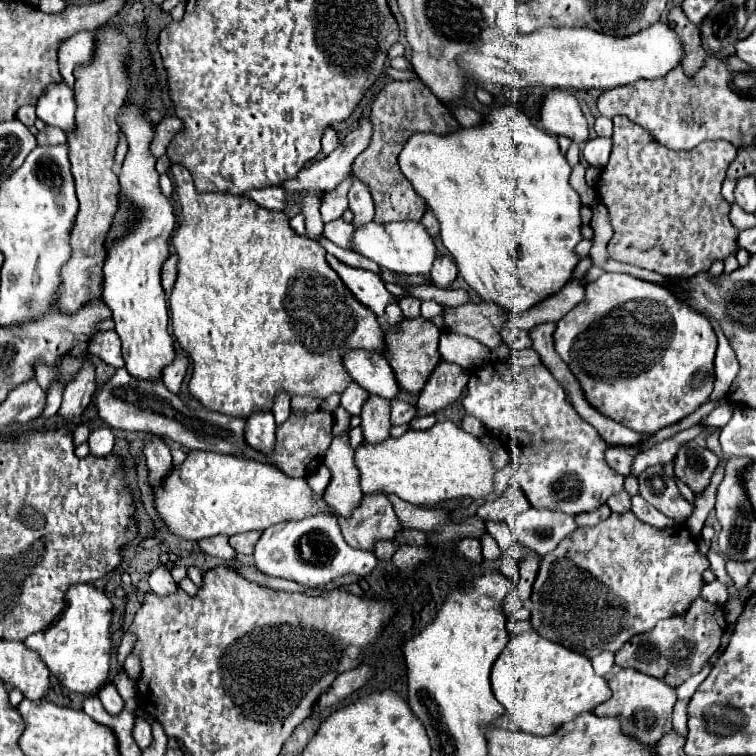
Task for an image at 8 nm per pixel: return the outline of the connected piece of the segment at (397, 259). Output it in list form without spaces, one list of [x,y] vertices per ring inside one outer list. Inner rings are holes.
[[[389,222],[367,224],[353,234],[355,252],[371,258],[381,268],[397,274],[429,274],[437,258],[437,246],[421,222]]]

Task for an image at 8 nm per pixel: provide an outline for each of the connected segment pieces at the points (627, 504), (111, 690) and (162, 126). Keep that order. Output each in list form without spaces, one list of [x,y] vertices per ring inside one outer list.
[[[623,490],[621,494],[611,496],[611,498],[607,500],[607,506],[611,508],[611,512],[617,512],[617,514],[621,514],[621,512],[629,512],[629,508],[631,508],[631,496]]]
[[[113,682],[105,684],[99,690],[99,698],[101,698],[101,702],[103,702],[105,708],[111,708],[109,710],[111,714],[119,714],[123,710],[123,700],[121,700],[121,696],[119,696],[119,692],[117,692],[117,688],[115,688]]]
[[[167,116],[157,124],[155,138],[151,142],[151,152],[155,158],[161,158],[165,154],[175,132],[181,132],[181,120],[177,120],[177,116]]]

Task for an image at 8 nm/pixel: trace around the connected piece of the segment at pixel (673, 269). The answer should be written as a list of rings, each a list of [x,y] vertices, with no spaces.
[[[613,118],[613,150],[597,182],[599,198],[607,206],[613,226],[613,238],[609,240],[611,258],[653,270],[661,276],[689,278],[709,270],[715,258],[723,260],[727,254],[737,252],[737,234],[729,222],[729,204],[721,196],[721,184],[735,154],[737,148],[725,140],[705,142],[693,150],[669,150],[629,118]]]

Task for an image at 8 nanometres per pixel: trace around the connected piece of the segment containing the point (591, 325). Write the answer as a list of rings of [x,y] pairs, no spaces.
[[[603,274],[595,282],[589,282],[585,286],[585,298],[557,322],[557,330],[553,334],[553,340],[555,340],[555,350],[559,352],[563,362],[569,366],[573,376],[577,378],[577,382],[579,382],[583,394],[585,394],[585,400],[595,410],[599,410],[603,416],[613,418],[615,422],[621,422],[623,426],[627,426],[627,428],[631,428],[639,434],[653,434],[653,432],[657,432],[665,426],[671,426],[679,420],[683,420],[685,416],[695,412],[703,402],[707,402],[711,392],[713,392],[713,384],[715,384],[715,364],[713,364],[713,360],[715,360],[715,352],[717,352],[717,336],[715,336],[713,326],[709,324],[709,320],[703,318],[701,314],[697,314],[693,308],[687,308],[687,304],[679,296],[675,296],[671,290],[649,284],[649,282],[639,280],[631,274]]]

